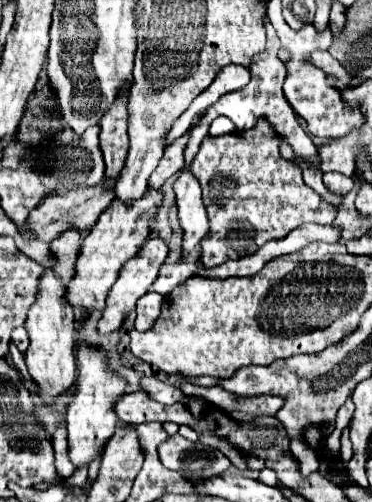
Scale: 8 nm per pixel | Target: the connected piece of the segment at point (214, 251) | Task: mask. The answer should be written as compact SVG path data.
M265 119L251 131L235 131L219 137L205 137L191 165L203 189L203 201L209 217L209 233L201 241L203 267L217 267L229 259L239 259L255 253L261 245L273 239L285 239L289 231L303 223L331 225L335 213L323 213L323 219L311 217L311 203L323 197L303 183L301 169L279 157L279 135Z

